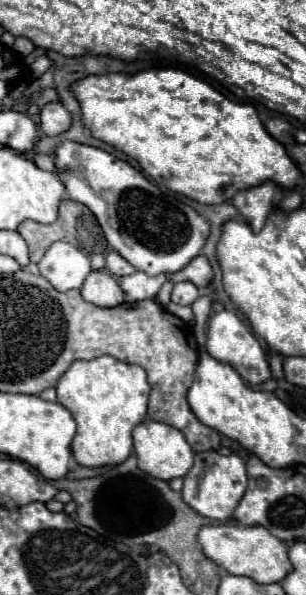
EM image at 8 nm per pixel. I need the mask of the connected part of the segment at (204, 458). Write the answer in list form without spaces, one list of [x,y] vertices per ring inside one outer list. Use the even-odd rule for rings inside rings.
[[[203,451],[195,455],[193,467],[183,479],[181,495],[183,501],[199,515],[215,521],[227,521],[231,519],[235,507],[239,505],[245,489],[247,489],[247,471],[245,471],[245,461],[239,455],[233,453],[223,457],[217,451]]]

